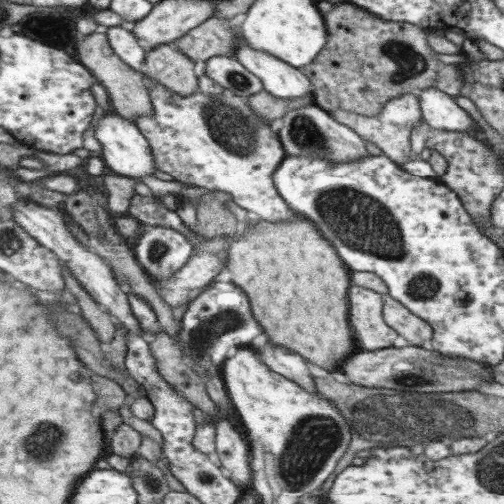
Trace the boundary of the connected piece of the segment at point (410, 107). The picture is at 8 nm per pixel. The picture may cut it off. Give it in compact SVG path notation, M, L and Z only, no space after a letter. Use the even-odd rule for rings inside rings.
M414 92L391 98L379 114L360 115L353 114L352 111L347 110L334 110L330 113L330 116L335 122L339 122L339 124L343 124L343 126L347 126L347 128L356 132L362 140L375 144L383 155L387 156L389 160L392 160L397 165L405 163L405 161L409 160L408 156L412 155L409 134L419 124L419 120L422 119L419 99L417 98L417 93Z

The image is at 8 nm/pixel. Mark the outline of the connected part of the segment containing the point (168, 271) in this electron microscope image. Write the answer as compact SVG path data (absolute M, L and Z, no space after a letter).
M144 225L132 250L134 260L152 280L164 280L181 269L181 260L187 260L189 246L181 246L181 234L171 228Z

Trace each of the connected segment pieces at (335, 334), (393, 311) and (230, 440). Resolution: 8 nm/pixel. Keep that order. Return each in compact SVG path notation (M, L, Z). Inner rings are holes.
M296 213L287 222L265 222L264 225L258 222L257 224L249 222L248 225L239 228L237 233L237 238L229 244L228 251L225 254L225 266L229 274L231 274L230 283L239 287L247 296L249 306L251 306L251 314L259 322L259 326L263 328L263 332L267 336L267 342L275 344L275 346L283 346L283 348L287 348L287 350L291 350L295 354L301 354L301 358L305 358L307 362L311 362L311 364L315 364L315 366L319 366L319 368L323 368L329 373L337 371L337 368L341 366L341 362L355 352L355 342L353 342L353 336L351 336L351 328L347 324L347 296L345 296L351 277L347 274L347 268L341 264L342 261L337 257L335 248L327 240L323 240L319 236L320 231L317 230L313 222Z
M384 294L384 322L393 328L408 344L416 347L427 346L432 338L432 327L423 319Z
M220 416L216 421L213 460L225 469L246 490L251 482L251 469L247 463L248 443L237 431L234 422Z

